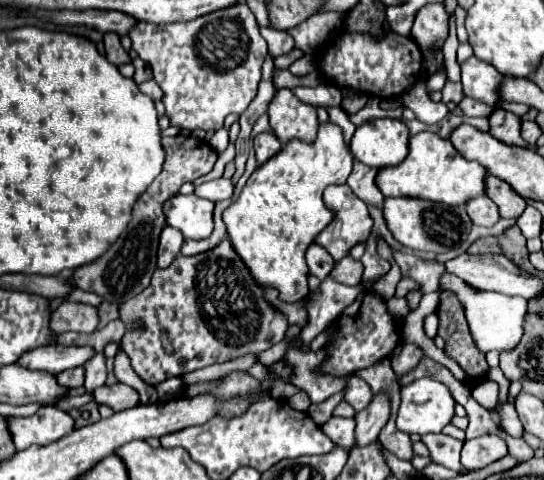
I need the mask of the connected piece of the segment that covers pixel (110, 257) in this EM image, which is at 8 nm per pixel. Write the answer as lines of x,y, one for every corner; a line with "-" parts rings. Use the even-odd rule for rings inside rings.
180,133
176,137
164,137
162,145
166,151
166,163
164,163
162,173
154,179
154,183
146,189
146,193
134,205
132,221
128,223
126,231
118,237
118,241
100,259
74,271
76,287
98,293
106,301
114,301
114,303
124,303
124,301
136,297
138,293
142,293
144,287
148,287
150,277
156,269
158,237
166,225
166,217
162,213
164,201
174,197
184,183
194,181
202,175
208,175
218,159
218,153
206,141
200,141
192,135

